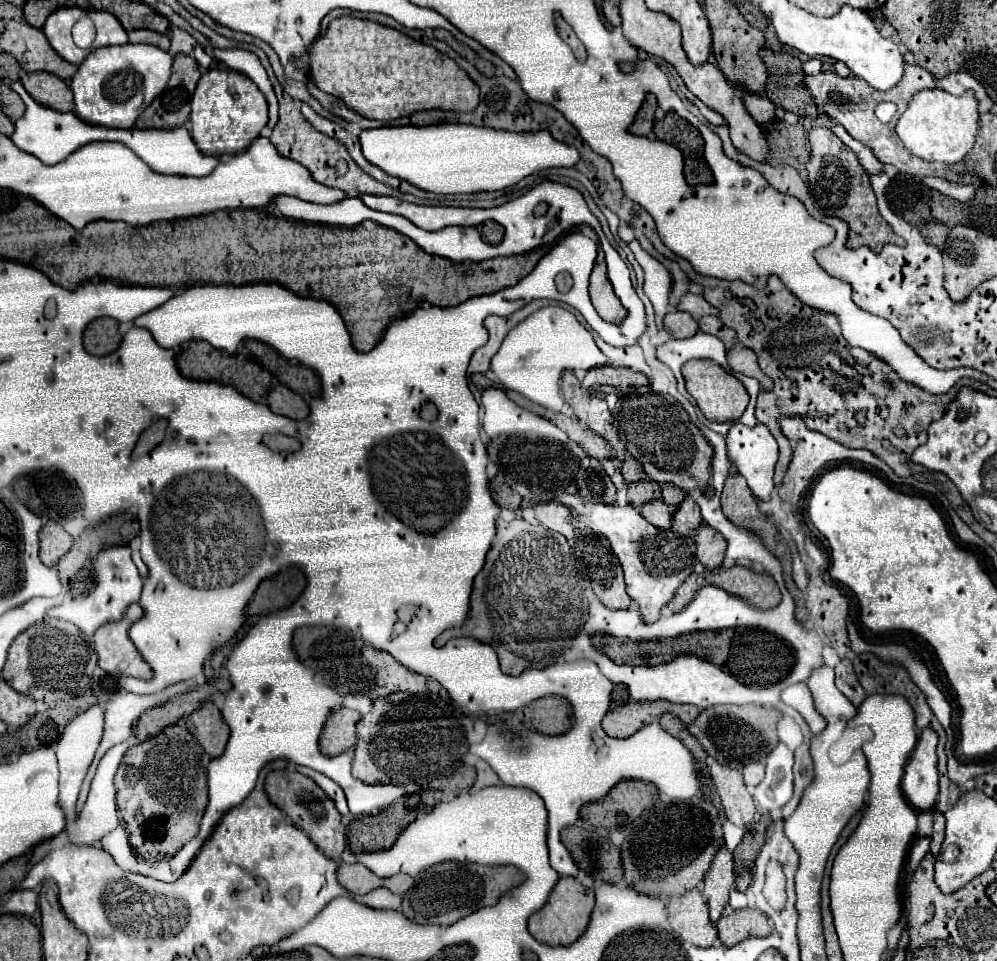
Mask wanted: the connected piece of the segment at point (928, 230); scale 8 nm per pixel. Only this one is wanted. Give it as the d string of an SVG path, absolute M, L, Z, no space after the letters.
M928 222L922 226L922 236L926 238L928 244L934 244L934 246L940 246L944 240L946 240L946 234L948 234L948 226L940 224L940 222Z

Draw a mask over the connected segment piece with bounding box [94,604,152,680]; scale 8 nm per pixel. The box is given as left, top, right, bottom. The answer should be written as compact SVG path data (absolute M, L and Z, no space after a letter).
M130 604L122 620L108 622L100 626L94 634L94 648L98 654L98 666L114 676L134 676L134 678L152 678L148 662L140 656L132 640L128 638L128 628L142 616L138 604Z

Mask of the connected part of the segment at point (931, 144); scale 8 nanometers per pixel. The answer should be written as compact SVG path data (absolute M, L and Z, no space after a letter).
M940 88L920 90L918 94L914 94L914 100L910 100L906 112L900 116L896 124L900 140L914 156L942 164L960 162L972 150L978 130L980 130L980 112L978 100L972 90L966 90L962 96L954 96Z

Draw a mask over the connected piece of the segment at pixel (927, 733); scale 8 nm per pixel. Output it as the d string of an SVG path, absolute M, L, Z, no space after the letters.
M932 728L922 730L920 740L910 756L910 762L906 764L906 778L901 779L902 786L906 786L906 794L934 794L934 790L939 792L939 774L936 770L936 744L938 744L938 734Z

